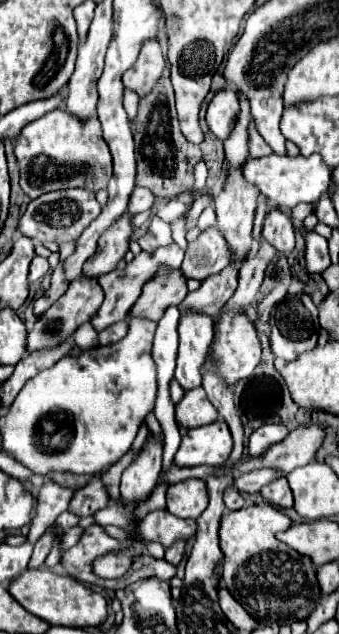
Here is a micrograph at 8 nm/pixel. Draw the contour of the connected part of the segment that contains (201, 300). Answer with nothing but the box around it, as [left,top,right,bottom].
[179,264,237,316]

